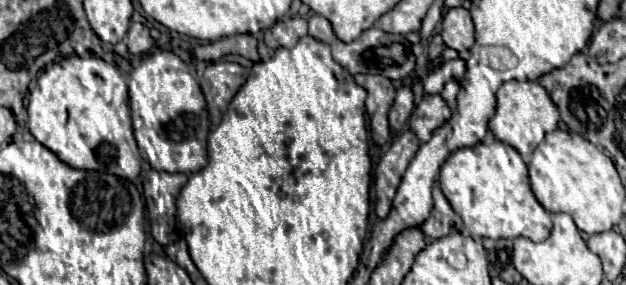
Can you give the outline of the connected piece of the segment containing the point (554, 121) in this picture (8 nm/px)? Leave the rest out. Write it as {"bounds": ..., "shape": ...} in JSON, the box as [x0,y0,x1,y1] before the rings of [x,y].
{"bounds":[488,80,560,165],"shape":[[[510,80],[498,88],[498,104],[494,116],[488,120],[488,128],[496,140],[510,144],[528,165],[536,146],[542,142],[546,132],[552,132],[560,124],[560,114],[550,100],[548,92],[538,82]]]}

